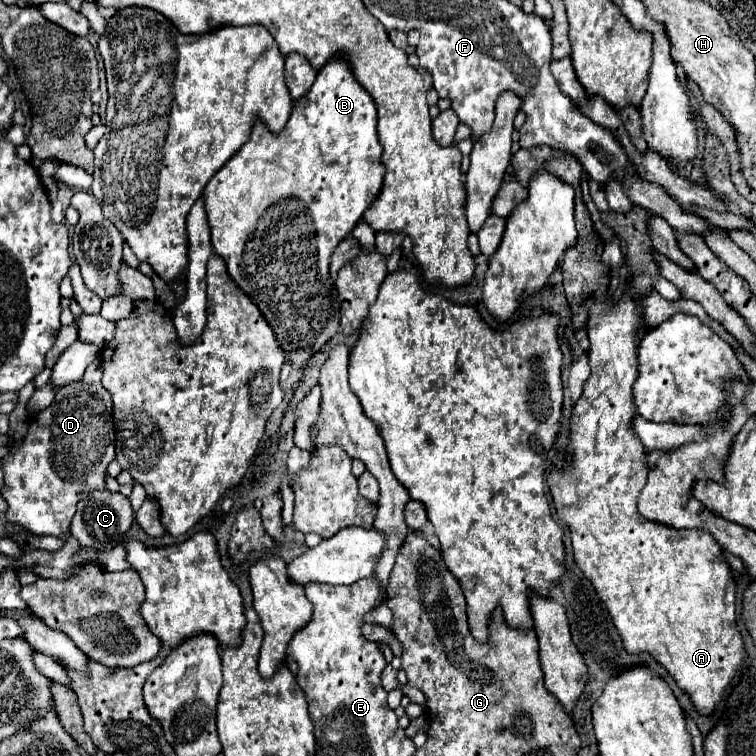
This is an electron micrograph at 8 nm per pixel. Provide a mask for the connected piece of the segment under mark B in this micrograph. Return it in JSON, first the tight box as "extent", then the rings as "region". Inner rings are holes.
{"extent":[202,60,384,368],"region":[[[334,60],[324,66],[324,72],[318,72],[314,88],[294,106],[284,132],[274,136],[264,124],[256,124],[250,142],[204,188],[202,196],[214,252],[226,262],[236,286],[254,300],[272,326],[288,364],[296,368],[306,368],[312,354],[318,354],[340,330],[340,302],[330,278],[330,256],[380,194],[384,180],[384,166],[378,160],[380,152],[372,96],[356,84],[348,64]],[[286,200],[296,200],[296,208],[272,208]]]}

